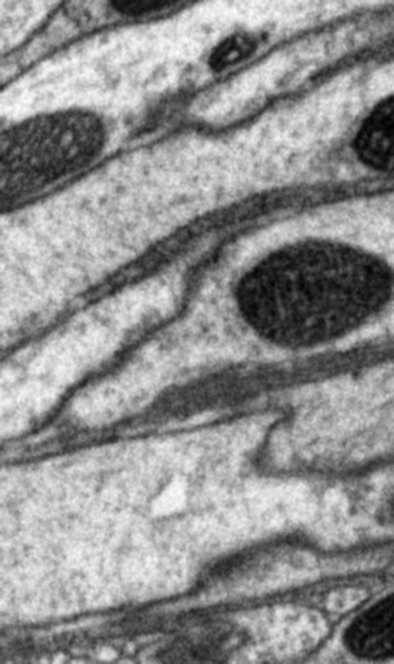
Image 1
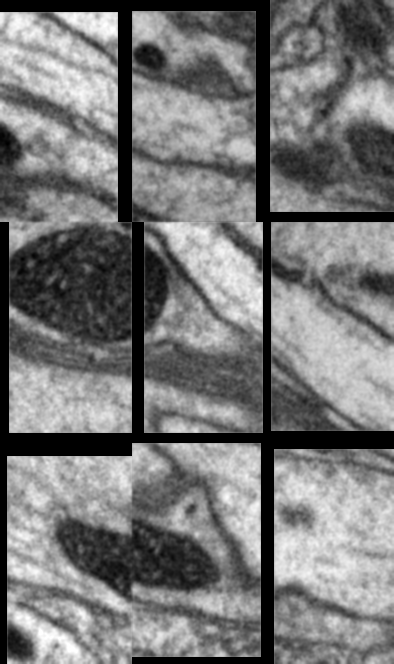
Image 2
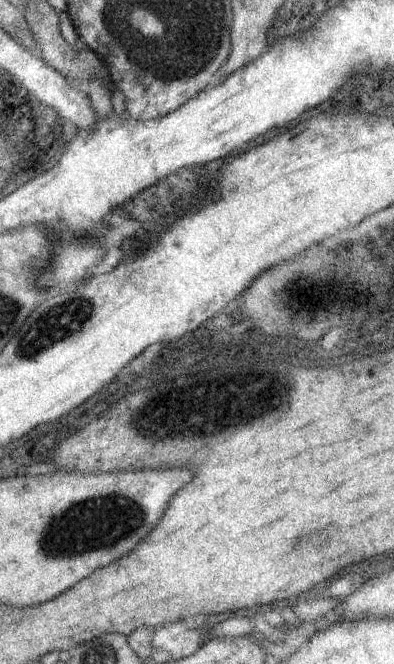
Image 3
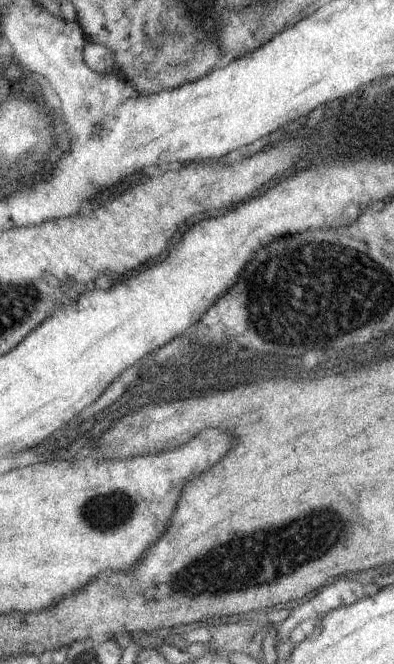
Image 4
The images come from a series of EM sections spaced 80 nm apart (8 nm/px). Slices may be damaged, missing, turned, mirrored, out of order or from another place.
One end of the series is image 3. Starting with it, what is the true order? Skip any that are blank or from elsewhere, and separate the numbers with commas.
3, 4, 2, 1

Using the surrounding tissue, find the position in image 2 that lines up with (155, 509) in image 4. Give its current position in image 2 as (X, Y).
(236, 502)

